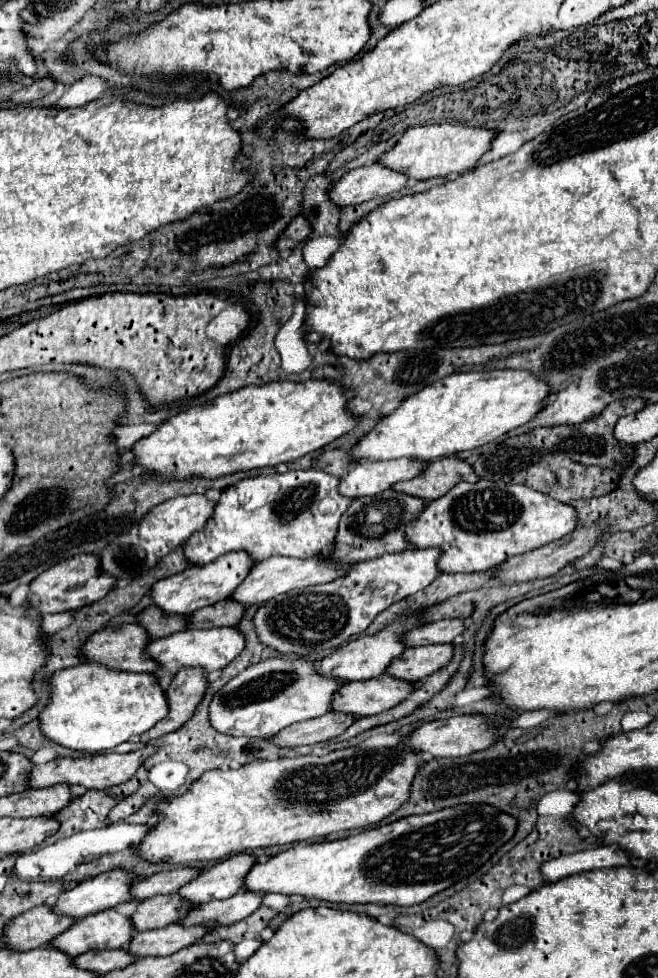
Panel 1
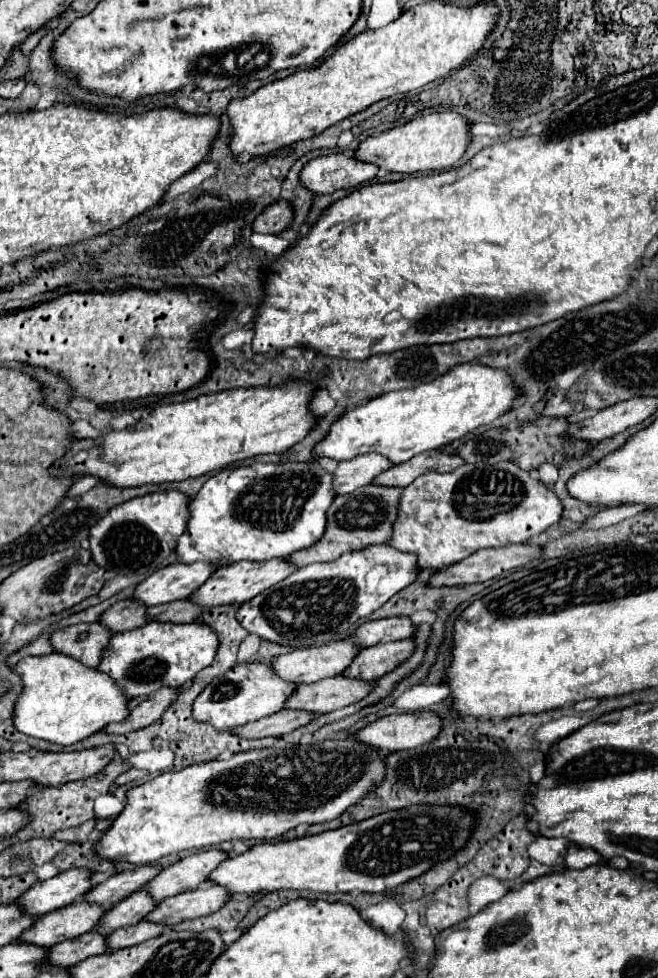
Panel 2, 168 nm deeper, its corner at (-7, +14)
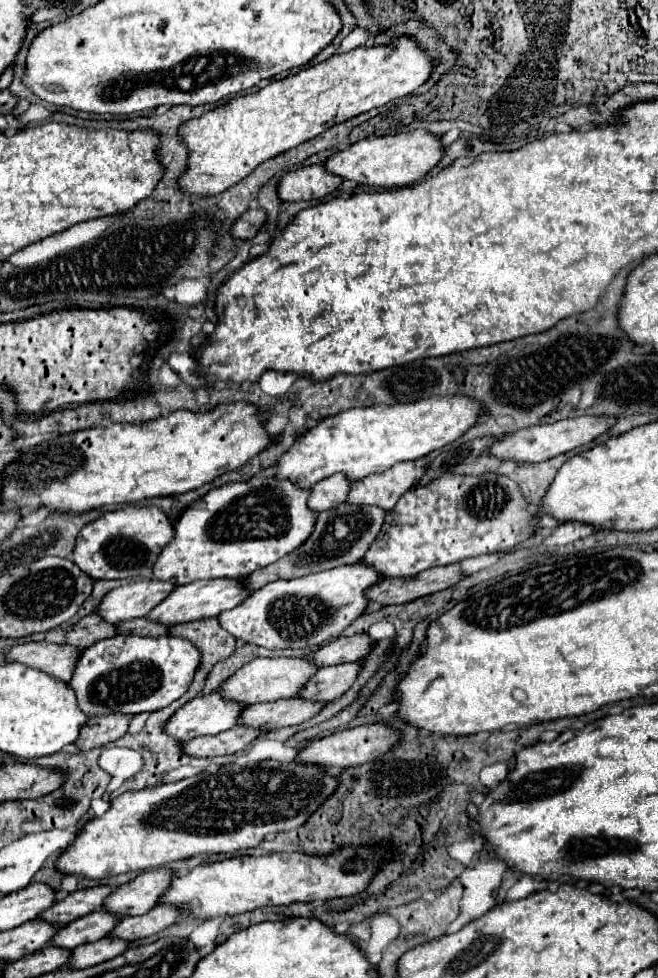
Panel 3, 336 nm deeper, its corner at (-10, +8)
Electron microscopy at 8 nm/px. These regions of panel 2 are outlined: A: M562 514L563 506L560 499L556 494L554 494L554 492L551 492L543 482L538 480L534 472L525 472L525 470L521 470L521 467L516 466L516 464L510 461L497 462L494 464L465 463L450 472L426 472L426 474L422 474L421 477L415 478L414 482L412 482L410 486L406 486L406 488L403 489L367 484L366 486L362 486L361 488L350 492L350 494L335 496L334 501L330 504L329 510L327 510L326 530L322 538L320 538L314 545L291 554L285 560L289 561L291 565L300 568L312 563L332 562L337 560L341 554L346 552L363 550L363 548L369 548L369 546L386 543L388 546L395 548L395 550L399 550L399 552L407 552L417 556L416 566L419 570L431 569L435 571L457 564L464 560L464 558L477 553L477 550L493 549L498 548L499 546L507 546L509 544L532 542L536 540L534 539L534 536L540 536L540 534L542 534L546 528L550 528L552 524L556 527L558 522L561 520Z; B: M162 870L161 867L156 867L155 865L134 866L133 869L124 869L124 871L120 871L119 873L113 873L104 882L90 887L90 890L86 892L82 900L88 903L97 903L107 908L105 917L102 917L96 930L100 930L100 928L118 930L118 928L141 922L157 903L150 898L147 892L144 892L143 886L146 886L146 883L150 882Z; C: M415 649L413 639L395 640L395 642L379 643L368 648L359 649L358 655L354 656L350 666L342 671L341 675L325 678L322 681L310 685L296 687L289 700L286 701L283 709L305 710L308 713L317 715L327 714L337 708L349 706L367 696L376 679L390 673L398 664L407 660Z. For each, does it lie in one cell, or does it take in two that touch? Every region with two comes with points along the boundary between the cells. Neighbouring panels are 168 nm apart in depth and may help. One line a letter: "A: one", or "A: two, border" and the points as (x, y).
A: two, border (402, 489), (398, 500), (396, 517), (391, 526), (391, 536), (384, 542)
B: two, border (142, 889), (128, 894), (107, 909)
C: two, border (340, 675), (362, 679), (371, 683)

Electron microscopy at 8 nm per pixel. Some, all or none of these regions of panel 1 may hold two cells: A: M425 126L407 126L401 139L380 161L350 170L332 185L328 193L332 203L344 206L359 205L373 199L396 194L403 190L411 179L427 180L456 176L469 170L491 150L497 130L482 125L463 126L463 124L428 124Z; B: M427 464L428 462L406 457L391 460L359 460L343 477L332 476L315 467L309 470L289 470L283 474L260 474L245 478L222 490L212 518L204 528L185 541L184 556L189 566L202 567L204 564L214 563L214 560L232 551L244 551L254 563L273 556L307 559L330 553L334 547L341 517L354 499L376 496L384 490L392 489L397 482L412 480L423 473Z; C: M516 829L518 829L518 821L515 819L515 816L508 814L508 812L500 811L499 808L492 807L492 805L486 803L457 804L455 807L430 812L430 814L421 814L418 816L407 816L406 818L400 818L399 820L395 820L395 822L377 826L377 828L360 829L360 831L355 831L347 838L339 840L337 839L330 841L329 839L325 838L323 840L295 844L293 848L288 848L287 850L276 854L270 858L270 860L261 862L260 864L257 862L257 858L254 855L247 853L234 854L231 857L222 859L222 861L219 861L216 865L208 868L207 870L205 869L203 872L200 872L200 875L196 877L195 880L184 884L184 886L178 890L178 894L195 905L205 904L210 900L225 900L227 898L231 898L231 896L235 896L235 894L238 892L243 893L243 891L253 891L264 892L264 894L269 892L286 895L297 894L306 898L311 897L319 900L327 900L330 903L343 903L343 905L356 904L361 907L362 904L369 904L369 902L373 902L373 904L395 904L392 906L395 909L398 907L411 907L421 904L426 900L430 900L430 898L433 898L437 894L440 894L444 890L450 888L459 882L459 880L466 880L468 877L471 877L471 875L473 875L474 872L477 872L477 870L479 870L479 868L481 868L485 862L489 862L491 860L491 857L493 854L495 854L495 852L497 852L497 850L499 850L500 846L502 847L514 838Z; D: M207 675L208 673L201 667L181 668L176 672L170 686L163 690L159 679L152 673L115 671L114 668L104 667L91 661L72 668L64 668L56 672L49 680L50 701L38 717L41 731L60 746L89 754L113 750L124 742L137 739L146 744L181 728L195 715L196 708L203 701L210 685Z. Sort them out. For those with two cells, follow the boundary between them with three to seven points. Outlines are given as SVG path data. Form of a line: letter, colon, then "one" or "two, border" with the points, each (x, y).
A: two, border (379, 163), (401, 171), (410, 179)
B: two, border (342, 477), (339, 480), (338, 491), (346, 497), (354, 498)
C: two, border (257, 863), (250, 869), (243, 880), (243, 886), (246, 890)
D: two, border (166, 690), (168, 704), (166, 715), (153, 727), (145, 731), (140, 738)

